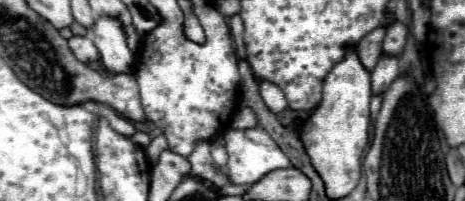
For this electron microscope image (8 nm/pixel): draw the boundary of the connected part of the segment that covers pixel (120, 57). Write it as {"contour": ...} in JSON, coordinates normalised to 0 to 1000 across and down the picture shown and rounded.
{"contour":[[[213,80],[187,179],[204,209],[234,358],[286,358],[290,279],[273,229],[269,119],[252,80]]]}

